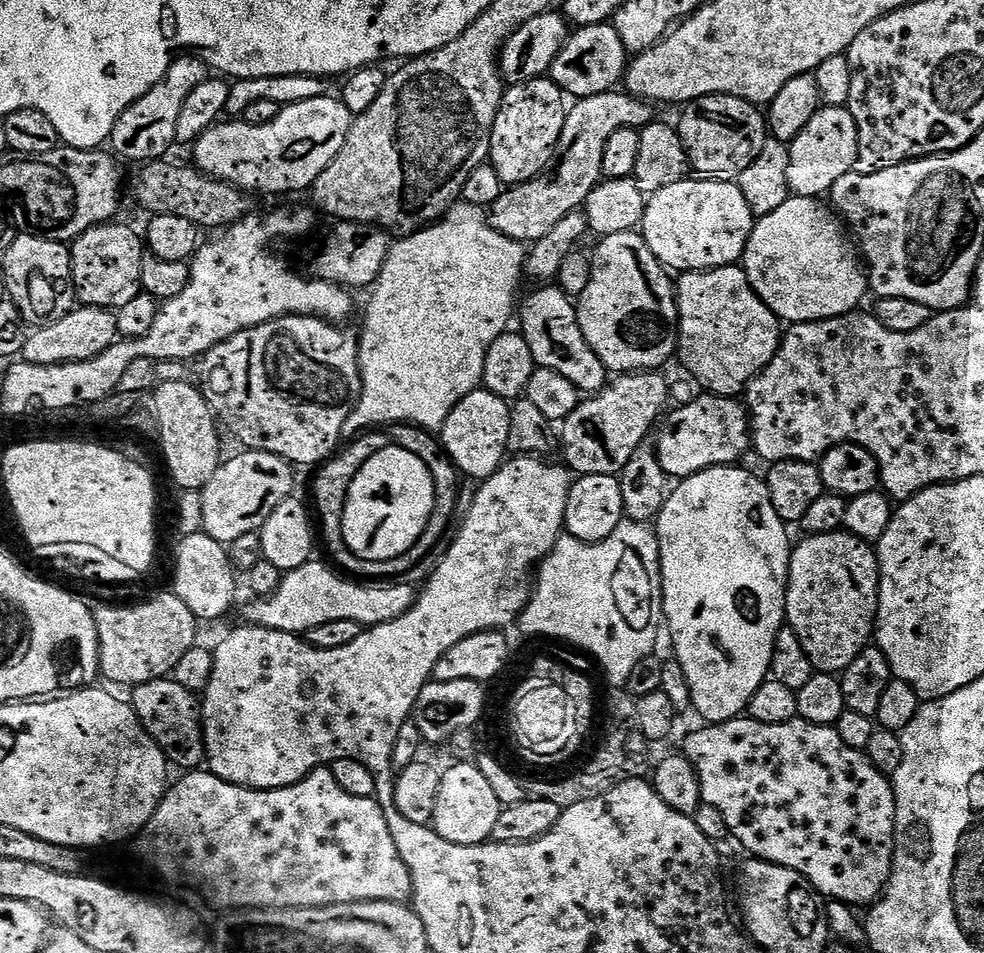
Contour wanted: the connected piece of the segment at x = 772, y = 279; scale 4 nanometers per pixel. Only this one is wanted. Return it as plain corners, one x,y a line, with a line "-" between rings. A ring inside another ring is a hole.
793,194
774,214
753,223
742,267
769,310
792,324
847,316
863,305
864,295
870,292
861,253
845,221
827,203
811,196

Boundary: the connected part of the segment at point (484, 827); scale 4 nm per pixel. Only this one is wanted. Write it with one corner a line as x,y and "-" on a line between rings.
475,763
456,764
453,768
443,769
438,786
438,806
434,806
431,827
446,838
446,842
454,842
458,846
482,844
492,840
494,824
501,809
490,782
482,778
480,767

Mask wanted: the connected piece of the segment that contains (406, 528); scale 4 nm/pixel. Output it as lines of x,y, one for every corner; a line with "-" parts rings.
394,447
373,452
370,462
358,470
358,478
350,482
342,518
346,546
358,559
374,564
399,561
428,532
435,505
436,483
418,454

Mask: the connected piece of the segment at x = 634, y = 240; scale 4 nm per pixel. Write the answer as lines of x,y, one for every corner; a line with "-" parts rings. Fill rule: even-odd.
633,230
631,232
623,232
622,234
610,234
603,237
599,243
600,245
597,246
596,252
594,251
594,255
592,256
592,278
590,280
590,286
578,297
580,325
582,326
582,334
586,334
586,342
590,342
594,354
598,354
598,358
602,358
602,362
608,367
609,373
631,374
634,372
650,372
663,369
663,364
671,356
675,357
680,347
680,301
676,294
674,280
668,277
671,276
669,269
661,264
639,231

